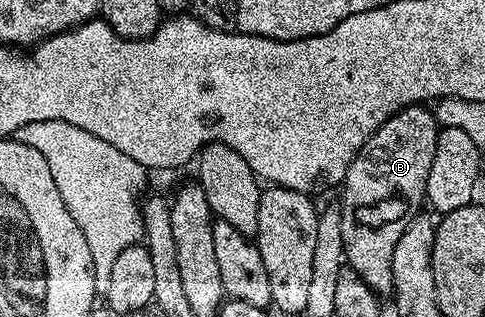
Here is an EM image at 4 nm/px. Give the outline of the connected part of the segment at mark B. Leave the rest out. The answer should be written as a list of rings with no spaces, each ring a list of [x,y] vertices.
[[[412,105],[401,109],[389,121],[375,130],[374,135],[365,141],[357,157],[349,165],[347,176],[341,184],[343,204],[337,210],[341,217],[341,236],[344,242],[343,258],[346,266],[352,267],[374,291],[376,296],[390,296],[393,292],[393,249],[401,241],[401,233],[415,220],[424,206],[429,181],[429,165],[433,165],[433,153],[437,149],[437,137],[441,126],[435,119],[434,110],[423,105]]]

